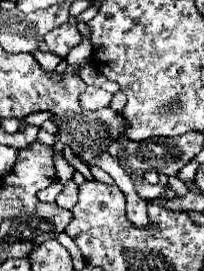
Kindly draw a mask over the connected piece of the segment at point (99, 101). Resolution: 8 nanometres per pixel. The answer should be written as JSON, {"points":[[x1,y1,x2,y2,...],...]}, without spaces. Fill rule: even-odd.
{"points":[[88,86,86,92,80,96,80,104,84,110,100,110,104,106,108,106,112,94,100,90,100,88,94,88,94,86]]}

